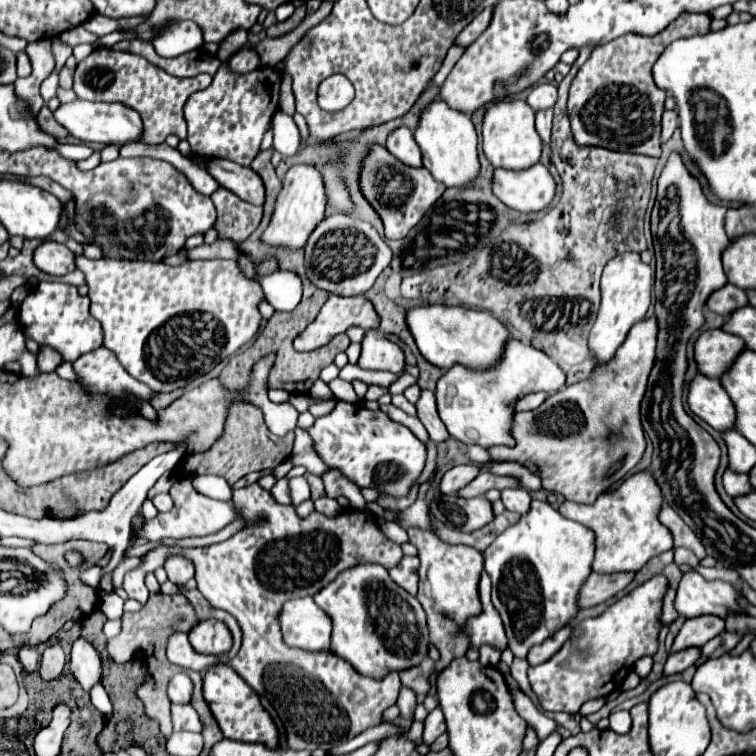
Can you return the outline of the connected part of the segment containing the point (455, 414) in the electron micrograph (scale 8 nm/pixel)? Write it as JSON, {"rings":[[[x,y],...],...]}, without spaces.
{"rings":[[[507,339],[501,359],[487,371],[469,371],[461,363],[453,365],[437,381],[437,409],[449,435],[465,445],[479,445],[483,449],[495,445],[513,447],[513,403],[529,393],[547,391],[557,393],[565,387],[565,373],[543,351],[519,339]]]}

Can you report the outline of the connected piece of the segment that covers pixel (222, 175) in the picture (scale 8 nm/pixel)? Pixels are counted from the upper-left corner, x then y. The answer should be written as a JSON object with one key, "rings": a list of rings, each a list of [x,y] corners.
{"rings":[[[221,157],[207,159],[205,167],[217,179],[217,183],[221,187],[229,189],[239,199],[243,199],[251,205],[263,205],[265,187],[263,187],[261,177],[251,167],[243,167],[239,163],[233,163],[233,161],[221,159]]]}

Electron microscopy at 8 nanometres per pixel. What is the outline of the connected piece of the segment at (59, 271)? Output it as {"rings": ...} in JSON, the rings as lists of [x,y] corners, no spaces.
{"rings":[[[43,241],[33,251],[33,263],[47,275],[63,276],[76,269],[75,254],[57,241]]]}

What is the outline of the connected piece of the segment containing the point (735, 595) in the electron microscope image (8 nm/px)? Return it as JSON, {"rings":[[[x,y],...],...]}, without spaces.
{"rings":[[[685,573],[675,599],[675,609],[683,617],[717,615],[725,619],[729,613],[745,613],[739,605],[741,593],[729,581],[707,581],[699,573]]]}

